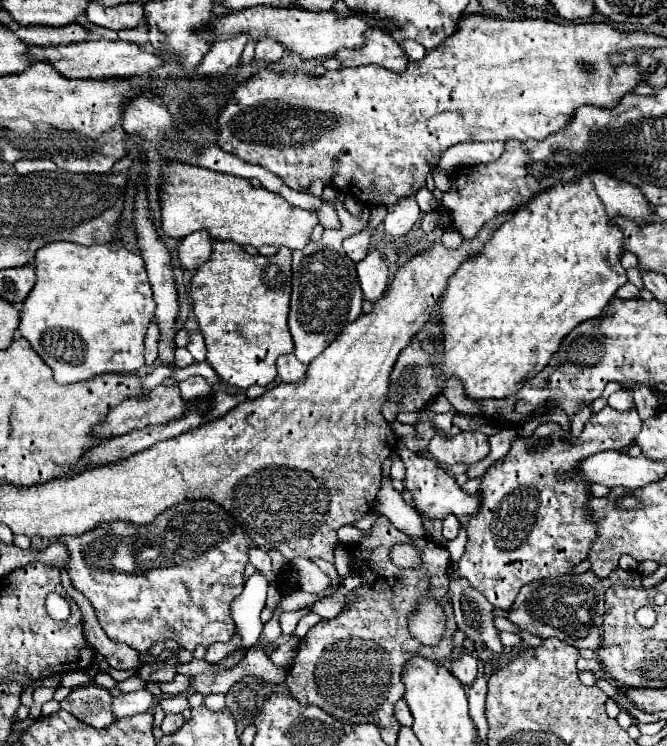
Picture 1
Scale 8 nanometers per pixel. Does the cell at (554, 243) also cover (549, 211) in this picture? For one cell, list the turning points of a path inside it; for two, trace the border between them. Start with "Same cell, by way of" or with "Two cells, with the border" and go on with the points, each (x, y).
Same cell, by way of (555, 227)

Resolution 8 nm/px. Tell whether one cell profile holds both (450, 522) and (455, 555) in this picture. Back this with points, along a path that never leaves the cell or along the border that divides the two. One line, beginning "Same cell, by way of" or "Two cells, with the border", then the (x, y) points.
Two cells, with the border (447, 542), (456, 539), (462, 521)

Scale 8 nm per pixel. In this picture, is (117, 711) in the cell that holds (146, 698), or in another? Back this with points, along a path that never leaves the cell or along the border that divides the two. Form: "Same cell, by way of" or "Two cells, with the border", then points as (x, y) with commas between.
Same cell, by way of (131, 706)

